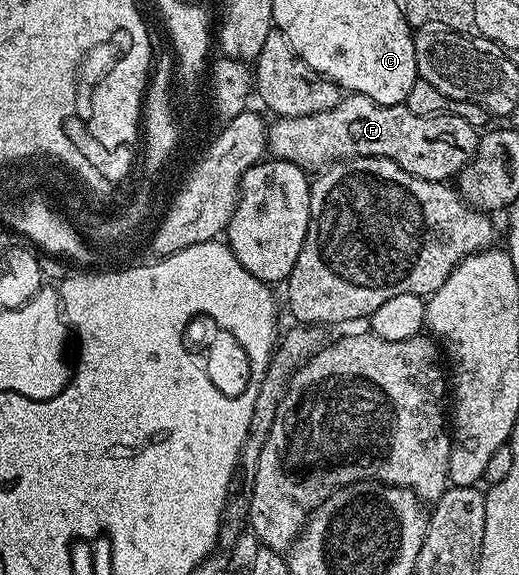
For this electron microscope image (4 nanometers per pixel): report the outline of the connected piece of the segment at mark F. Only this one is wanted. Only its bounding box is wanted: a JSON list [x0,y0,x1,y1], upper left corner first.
[268,94,479,182]

